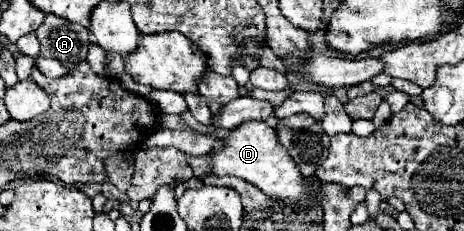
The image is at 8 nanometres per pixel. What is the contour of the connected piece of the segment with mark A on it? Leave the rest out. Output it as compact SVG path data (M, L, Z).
M45 16L45 22L37 28L37 38L41 42L41 52L35 58L35 64L39 70L49 78L63 78L75 64L83 62L87 58L87 46L89 46L89 30L81 24L71 24L69 20L59 20L59 16Z

